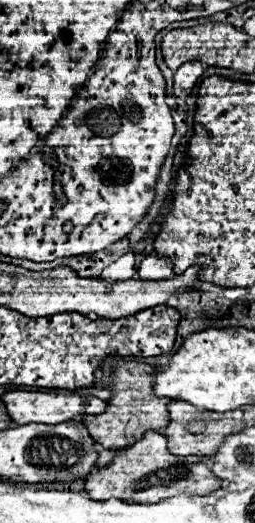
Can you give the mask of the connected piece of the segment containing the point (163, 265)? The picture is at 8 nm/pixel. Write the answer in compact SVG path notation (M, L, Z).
M145 256L143 262L139 264L139 278L141 280L167 280L173 278L173 264L169 258L161 256Z

